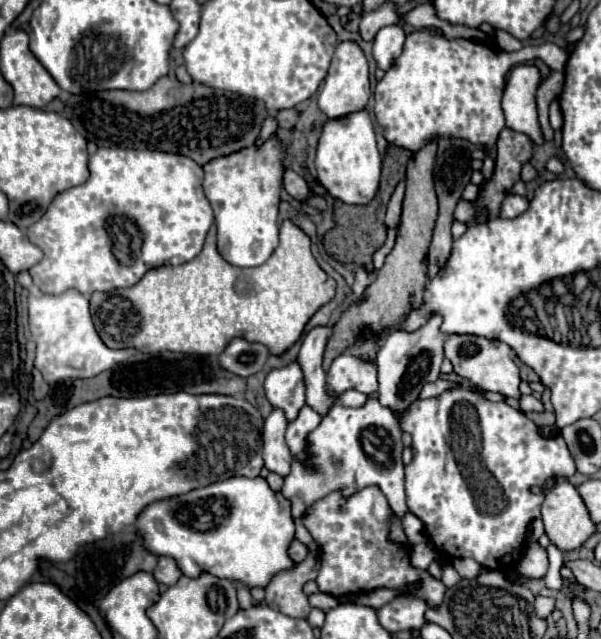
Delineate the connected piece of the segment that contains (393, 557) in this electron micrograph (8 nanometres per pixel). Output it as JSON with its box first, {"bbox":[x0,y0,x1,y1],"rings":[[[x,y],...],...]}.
{"bbox":[303,486,447,608],"rings":[[[377,486],[363,488],[349,498],[337,490],[313,502],[303,516],[303,524],[323,556],[323,566],[315,580],[319,590],[331,596],[373,592],[377,588],[403,590],[405,594],[423,600],[429,608],[439,608],[447,586],[433,578],[427,570],[415,568],[411,564],[409,546],[397,544],[389,538],[393,520],[395,514]]]}

